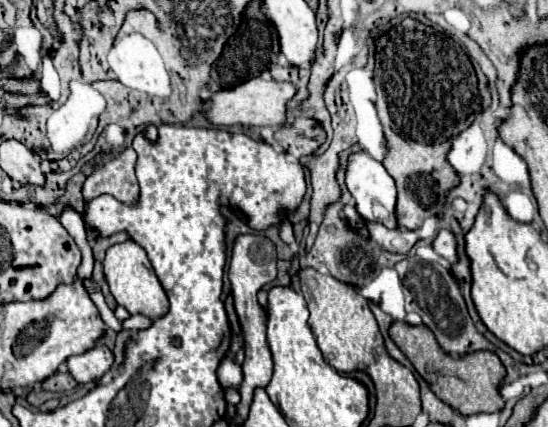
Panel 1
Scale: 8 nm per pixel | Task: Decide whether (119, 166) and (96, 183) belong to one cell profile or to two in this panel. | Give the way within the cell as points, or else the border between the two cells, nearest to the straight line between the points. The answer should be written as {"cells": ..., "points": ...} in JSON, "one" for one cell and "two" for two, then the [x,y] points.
{"cells":"one","points":[[104,172]]}

